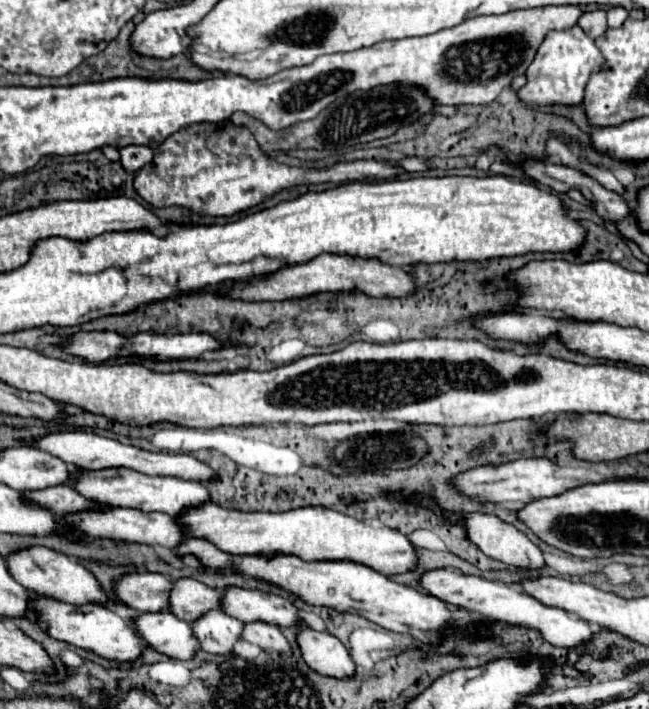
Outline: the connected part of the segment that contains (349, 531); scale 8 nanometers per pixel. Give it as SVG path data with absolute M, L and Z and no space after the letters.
M209 502L179 518L195 538L205 538L219 550L235 556L293 554L305 560L347 560L365 564L385 576L411 572L419 562L417 548L401 530L387 526L373 528L347 514L337 518L337 510L325 506L305 506L287 512L237 512Z

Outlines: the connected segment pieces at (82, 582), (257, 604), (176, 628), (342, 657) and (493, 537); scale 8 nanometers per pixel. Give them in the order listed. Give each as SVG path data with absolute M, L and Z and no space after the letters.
M33 546L29 550L11 554L7 558L9 570L13 574L13 578L23 584L29 590L35 590L41 596L59 600L59 602L67 602L67 604L75 604L75 606L83 606L83 604L107 604L111 600L111 594L107 594L99 580L95 578L95 574L91 570L87 570L77 558L69 558L61 552L43 548L43 546Z
M229 588L223 596L223 612L245 624L267 622L287 628L301 622L299 610L291 600L259 590Z
M169 610L157 614L139 614L135 624L141 638L169 658L191 660L201 648L197 636L193 634L193 624L177 618Z
M303 628L297 640L307 666L311 666L311 670L315 670L317 674L337 680L355 676L355 662L351 654L341 644L341 640L337 640L329 632Z
M465 514L465 528L469 532L469 538L473 544L479 546L479 550L483 550L487 556L501 560L509 566L515 568L523 568L523 570L541 570L545 566L545 558L543 552L519 530L515 530L515 526L501 522L497 516L493 514Z

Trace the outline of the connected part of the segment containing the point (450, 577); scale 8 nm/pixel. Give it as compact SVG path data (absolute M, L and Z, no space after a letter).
M441 568L441 570L433 570L433 572L425 572L421 578L421 588L425 588L429 594L441 598L443 602L447 602L451 606L467 608L471 612L483 614L491 620L497 620L497 622L503 622L509 626L533 628L547 642L551 642L553 646L559 646L559 648L583 646L595 634L595 630L589 622L585 622L585 620L577 618L575 614L569 614L561 608L541 604L533 596L525 594L525 590L521 590L521 586L507 586L507 584L489 582L485 578L479 578L479 576L467 576L455 568Z

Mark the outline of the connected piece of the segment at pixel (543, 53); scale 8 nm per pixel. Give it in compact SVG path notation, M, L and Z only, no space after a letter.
M573 26L569 30L553 32L545 36L545 42L541 42L533 62L529 64L525 72L525 86L517 90L517 96L527 106L553 106L553 104L565 104L565 106L579 106L585 96L585 86L593 72L605 70L605 58L595 46L595 40L589 38L579 26Z

